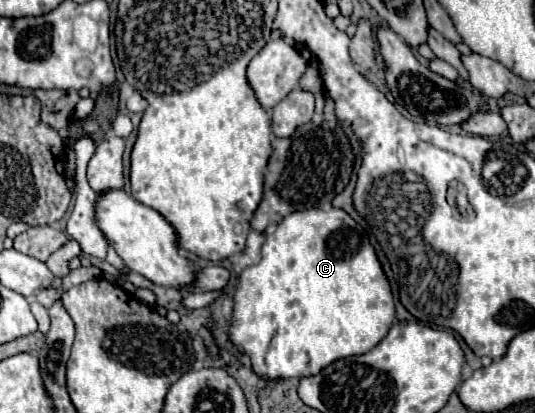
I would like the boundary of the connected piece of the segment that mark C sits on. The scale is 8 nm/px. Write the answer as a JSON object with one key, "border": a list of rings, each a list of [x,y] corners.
{"border":[[[331,208],[331,210],[303,210],[303,212],[293,212],[289,216],[283,218],[283,222],[275,228],[273,234],[267,236],[267,240],[263,242],[261,248],[261,260],[253,266],[247,266],[239,278],[237,278],[237,286],[235,286],[235,294],[233,294],[233,316],[231,316],[231,326],[229,326],[229,340],[235,346],[241,346],[241,350],[249,356],[251,360],[251,370],[259,376],[259,378],[267,378],[267,380],[287,380],[287,378],[305,378],[305,376],[315,376],[317,372],[321,372],[325,366],[329,366],[335,360],[341,358],[349,358],[349,356],[359,356],[369,352],[373,346],[377,346],[385,332],[389,332],[391,324],[395,320],[395,306],[393,306],[393,294],[389,288],[389,282],[383,274],[383,268],[373,252],[373,246],[369,244],[367,234],[363,232],[363,228],[343,210],[339,208]]]}

